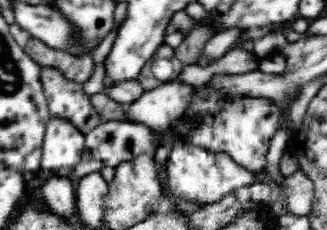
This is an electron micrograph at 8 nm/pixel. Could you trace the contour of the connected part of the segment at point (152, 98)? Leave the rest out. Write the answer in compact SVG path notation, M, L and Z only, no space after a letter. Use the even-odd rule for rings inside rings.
M172 79L168 83L163 83L158 88L155 88L155 90L148 90L141 98L125 106L129 110L129 117L135 123L141 123L154 132L158 144L155 152L155 161L158 165L159 173L165 174L167 178L167 162L173 148L167 132L190 106L189 102L191 102L195 90L196 88L193 86L183 86L177 80Z

